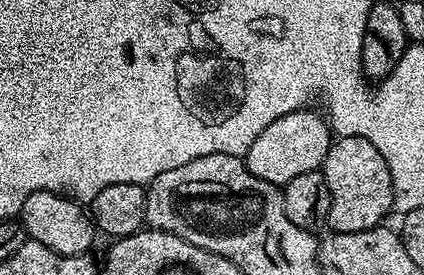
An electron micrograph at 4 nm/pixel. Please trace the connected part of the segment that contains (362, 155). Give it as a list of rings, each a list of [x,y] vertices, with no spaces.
[[[359,136],[337,138],[329,147],[323,173],[331,192],[330,231],[342,234],[370,230],[382,225],[389,209],[392,206],[394,209],[393,177],[383,156],[379,156],[379,148],[375,148],[371,140]]]

